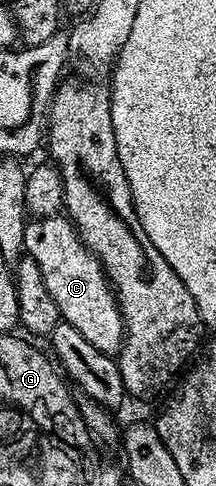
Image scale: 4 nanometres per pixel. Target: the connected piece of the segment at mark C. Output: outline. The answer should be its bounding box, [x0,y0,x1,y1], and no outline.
[24,213,124,356]

